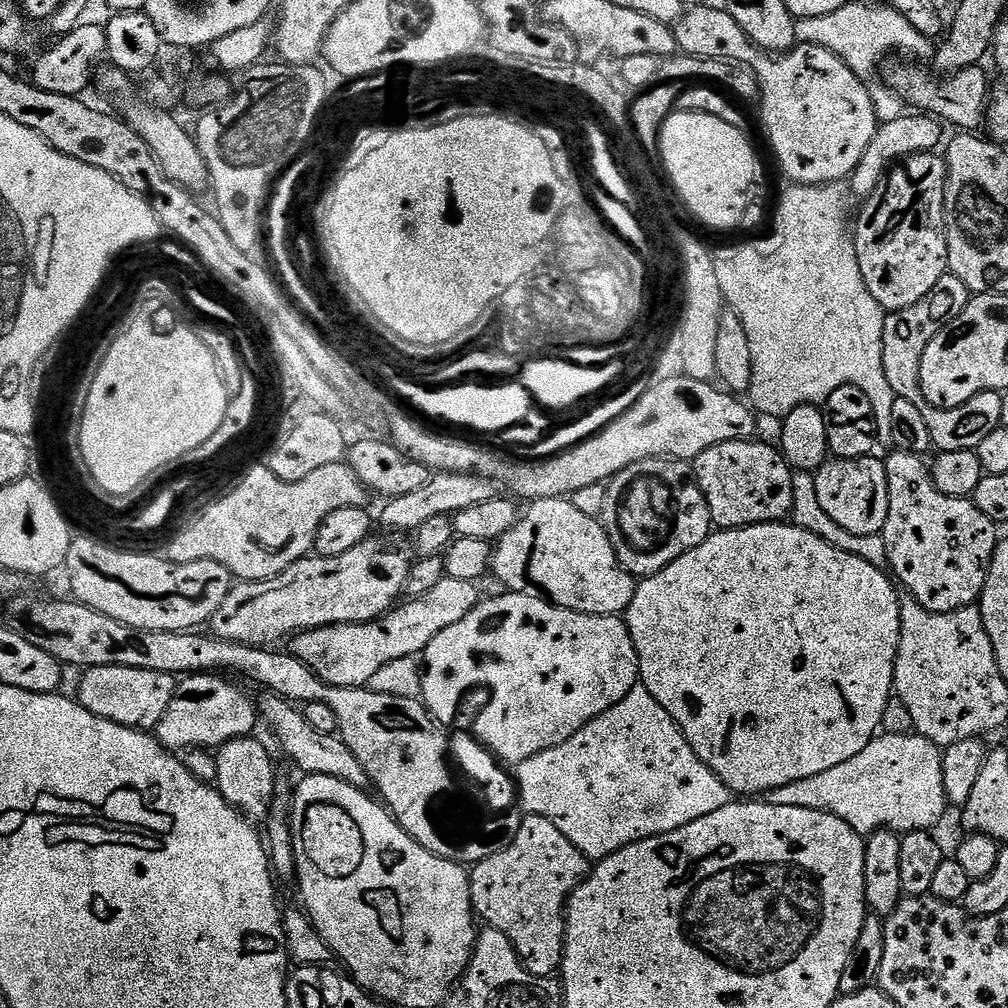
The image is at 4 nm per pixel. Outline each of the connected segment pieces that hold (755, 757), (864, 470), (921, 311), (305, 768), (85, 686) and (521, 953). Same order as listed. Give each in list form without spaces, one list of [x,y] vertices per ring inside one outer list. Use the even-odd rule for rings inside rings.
[[[781,522],[713,531],[697,548],[637,583],[626,613],[626,623],[640,663],[639,683],[658,698],[658,706],[674,718],[694,754],[698,754],[698,758],[702,758],[722,782],[726,782],[733,794],[740,798],[756,798],[759,792],[760,795],[766,794],[778,786],[834,770],[834,766],[854,758],[854,754],[862,754],[862,750],[876,739],[881,731],[880,723],[888,712],[888,703],[894,700],[901,603],[901,593],[885,569],[866,562],[866,558],[830,546],[818,538],[818,534],[810,534],[810,530],[802,530],[797,524]]]
[[[871,454],[849,460],[832,458],[815,473],[818,506],[822,506],[842,530],[855,536],[879,537],[884,531],[890,498],[884,460],[877,456]]]
[[[946,274],[922,298],[922,302],[914,302],[914,306],[906,306],[906,310],[887,313],[884,317],[884,345],[882,346],[882,362],[886,382],[894,390],[896,397],[912,402],[918,408],[918,414],[929,430],[932,439],[931,447],[940,452],[970,452],[975,450],[992,431],[1000,427],[1002,418],[1002,402],[1005,397],[998,392],[979,392],[970,402],[957,408],[935,408],[920,389],[920,363],[922,354],[928,343],[950,323],[962,310],[966,310],[970,293],[968,287],[959,278]]]
[[[265,695],[264,701],[259,701],[258,712],[266,723],[272,727],[280,748],[301,768],[301,773],[310,776],[329,776],[342,782],[350,782],[350,786],[367,789],[370,781],[366,770],[362,770],[362,762],[354,758],[354,750],[346,746],[346,742],[336,734],[318,734],[310,722],[306,722],[303,711],[295,703],[289,702],[283,696]]]
[[[98,666],[85,668],[80,680],[78,703],[90,714],[106,718],[118,726],[155,730],[158,722],[170,707],[170,698],[174,698],[177,677],[162,674],[158,670],[134,670],[134,666]]]
[[[525,815],[520,829],[506,850],[490,854],[481,864],[475,865],[470,872],[472,886],[472,907],[475,915],[485,921],[487,927],[502,930],[514,946],[520,964],[535,976],[552,976],[561,967],[564,959],[564,913],[572,891],[583,882],[590,871],[590,861],[550,822],[541,816]]]

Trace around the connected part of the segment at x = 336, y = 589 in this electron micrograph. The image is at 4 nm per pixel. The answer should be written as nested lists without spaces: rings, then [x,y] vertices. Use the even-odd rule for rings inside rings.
[[[369,538],[363,540],[358,546],[354,546],[354,550],[346,550],[346,554],[338,554],[338,558],[326,558],[315,554],[309,555],[303,560],[294,562],[294,566],[290,566],[282,574],[278,574],[269,580],[246,580],[243,582],[233,583],[230,594],[226,594],[226,602],[222,602],[222,606],[218,606],[218,610],[212,616],[210,621],[211,635],[218,640],[227,640],[229,644],[249,644],[255,648],[265,646],[276,646],[279,640],[287,641],[296,635],[297,632],[309,632],[315,628],[325,628],[331,624],[365,624],[371,620],[378,620],[385,612],[389,611],[397,603],[396,595],[399,597],[404,591],[404,583],[408,581],[408,575],[414,563],[414,552],[411,547],[408,548],[403,544],[403,539],[388,538],[392,540],[376,540],[377,538]]]

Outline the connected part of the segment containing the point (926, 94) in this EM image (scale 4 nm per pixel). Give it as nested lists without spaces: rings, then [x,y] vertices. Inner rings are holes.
[[[892,54],[883,61],[883,83],[893,88],[896,92],[906,94],[907,103],[913,104],[913,109],[927,110],[933,117],[939,118],[945,125],[953,124],[956,130],[976,130],[985,123],[990,91],[988,92],[988,76],[983,72],[983,67],[967,68],[961,72],[951,73],[943,84],[940,80],[931,80],[919,63],[910,62],[899,55]],[[902,59],[902,60],[899,60]],[[908,92],[908,94],[907,94]],[[924,108],[929,108],[924,109]]]

